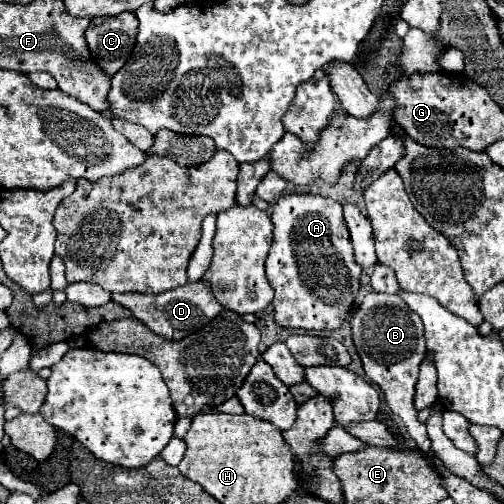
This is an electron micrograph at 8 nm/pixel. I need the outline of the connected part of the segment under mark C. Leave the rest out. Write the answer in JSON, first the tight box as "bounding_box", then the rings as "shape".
{"bounding_box":[86,13,138,75],"shape":[[[134,13],[118,17],[92,19],[86,29],[86,41],[92,57],[102,65],[106,75],[114,75],[130,57],[138,33],[138,19]]]}

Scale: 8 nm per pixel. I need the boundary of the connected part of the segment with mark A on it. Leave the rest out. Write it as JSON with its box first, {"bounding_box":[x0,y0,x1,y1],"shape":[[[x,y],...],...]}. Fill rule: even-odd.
{"bounding_box":[266,195,360,331],"shape":[[[284,195],[272,205],[274,243],[266,259],[266,277],[274,287],[274,321],[284,329],[314,329],[334,331],[356,307],[360,291],[360,273],[354,259],[354,249],[346,221],[342,217],[342,205],[320,195]]]}

